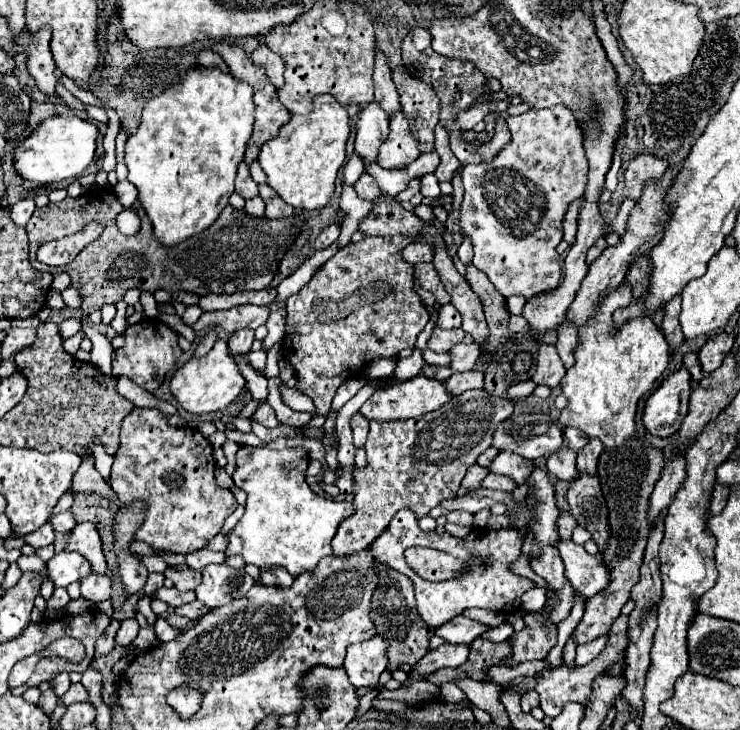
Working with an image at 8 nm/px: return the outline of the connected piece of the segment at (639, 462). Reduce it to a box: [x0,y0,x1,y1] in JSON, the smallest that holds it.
[574,437,664,643]

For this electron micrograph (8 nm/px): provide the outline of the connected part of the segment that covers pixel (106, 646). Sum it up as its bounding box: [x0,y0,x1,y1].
[94,619,120,657]

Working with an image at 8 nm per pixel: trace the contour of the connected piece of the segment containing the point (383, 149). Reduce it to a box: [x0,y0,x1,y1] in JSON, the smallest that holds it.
[377,109,420,167]

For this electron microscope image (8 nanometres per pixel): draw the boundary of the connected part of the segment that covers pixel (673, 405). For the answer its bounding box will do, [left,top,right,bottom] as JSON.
[642,369,690,437]

